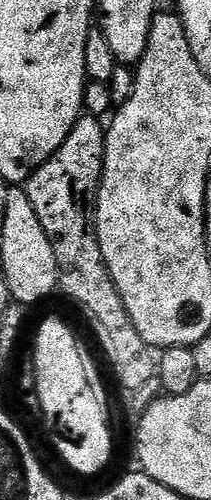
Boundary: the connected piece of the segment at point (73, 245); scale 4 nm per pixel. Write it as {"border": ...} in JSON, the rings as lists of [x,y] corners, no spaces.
{"border":[[[81,115],[74,123],[70,135],[66,135],[66,143],[38,167],[26,182],[26,192],[34,211],[38,214],[38,223],[46,231],[50,243],[54,247],[54,259],[58,263],[60,279],[59,292],[65,293],[76,305],[81,305],[96,320],[96,329],[104,336],[104,353],[108,356],[108,365],[116,376],[116,381],[124,389],[135,391],[153,384],[158,377],[158,353],[142,335],[138,335],[138,327],[130,319],[130,311],[126,311],[126,303],[106,267],[106,259],[102,259],[102,247],[96,234],[96,196],[100,194],[100,180],[104,174],[104,152],[106,151],[106,125],[101,118]]]}

